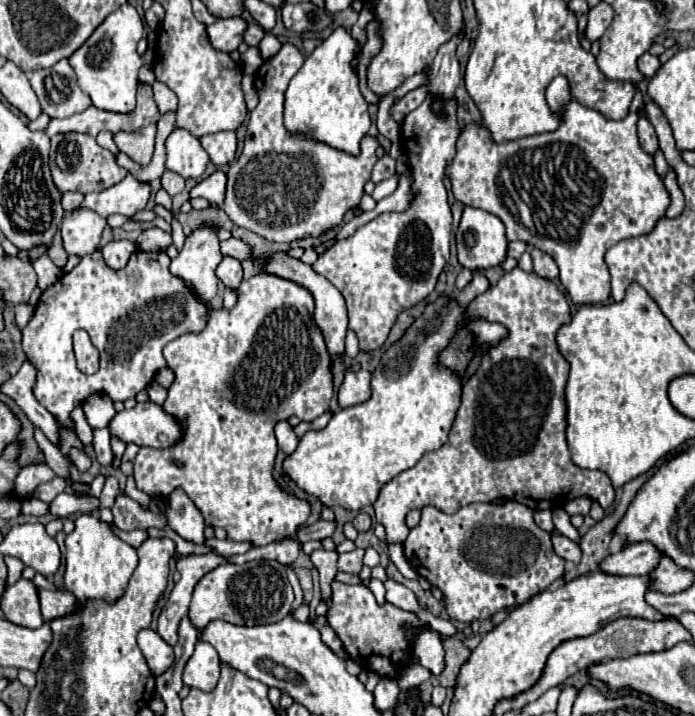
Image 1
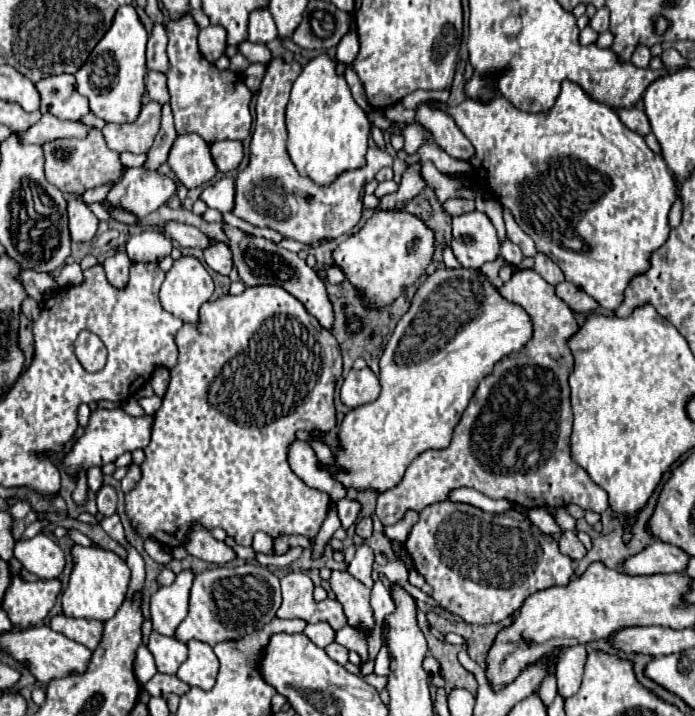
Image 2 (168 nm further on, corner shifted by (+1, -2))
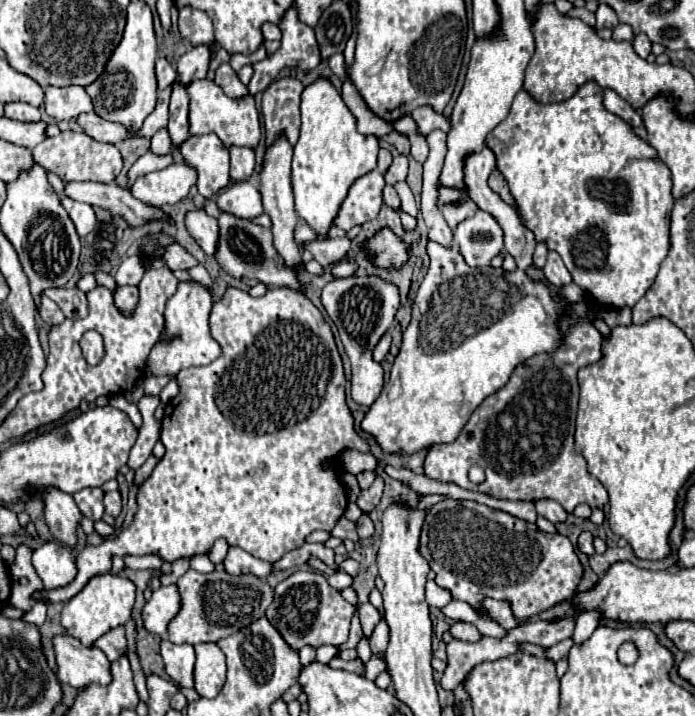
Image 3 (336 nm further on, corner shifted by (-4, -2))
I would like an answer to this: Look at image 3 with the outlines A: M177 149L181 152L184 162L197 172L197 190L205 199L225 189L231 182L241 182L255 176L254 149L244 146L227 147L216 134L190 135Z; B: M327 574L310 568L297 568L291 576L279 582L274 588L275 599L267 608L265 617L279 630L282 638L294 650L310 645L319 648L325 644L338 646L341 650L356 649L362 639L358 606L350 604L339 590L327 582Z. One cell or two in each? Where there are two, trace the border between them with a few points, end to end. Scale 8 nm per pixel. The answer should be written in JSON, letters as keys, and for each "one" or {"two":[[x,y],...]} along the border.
{"A":{"two":[[228,147],[229,178],[231,181]]},"B":{"two":[[357,609],[350,620],[347,639],[338,646]]}}

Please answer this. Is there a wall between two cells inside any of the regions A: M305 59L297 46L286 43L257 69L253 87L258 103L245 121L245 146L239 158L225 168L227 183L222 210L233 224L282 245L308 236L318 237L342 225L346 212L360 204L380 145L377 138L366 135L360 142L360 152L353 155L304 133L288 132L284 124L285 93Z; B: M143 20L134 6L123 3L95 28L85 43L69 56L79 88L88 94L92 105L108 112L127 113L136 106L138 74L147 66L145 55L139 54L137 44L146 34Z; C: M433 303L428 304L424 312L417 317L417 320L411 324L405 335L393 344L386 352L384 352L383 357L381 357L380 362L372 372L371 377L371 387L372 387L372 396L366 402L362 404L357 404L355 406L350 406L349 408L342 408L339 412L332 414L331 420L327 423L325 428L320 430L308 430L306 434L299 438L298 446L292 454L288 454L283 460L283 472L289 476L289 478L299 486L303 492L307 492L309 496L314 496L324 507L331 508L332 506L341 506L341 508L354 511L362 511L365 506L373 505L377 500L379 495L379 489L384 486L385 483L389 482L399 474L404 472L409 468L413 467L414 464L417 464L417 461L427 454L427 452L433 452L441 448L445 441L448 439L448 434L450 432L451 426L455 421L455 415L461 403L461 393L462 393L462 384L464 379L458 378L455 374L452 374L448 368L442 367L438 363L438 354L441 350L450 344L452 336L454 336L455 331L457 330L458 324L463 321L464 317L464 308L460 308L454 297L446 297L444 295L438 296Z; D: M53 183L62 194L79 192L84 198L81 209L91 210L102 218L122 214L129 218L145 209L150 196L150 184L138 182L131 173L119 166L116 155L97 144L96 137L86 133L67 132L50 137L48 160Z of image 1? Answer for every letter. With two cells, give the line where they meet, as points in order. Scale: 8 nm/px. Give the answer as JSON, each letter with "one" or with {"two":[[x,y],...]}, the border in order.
{"A":"one","B":"one","C":"one","D":{"two":[[127,172],[117,183],[104,189],[83,194]]}}

